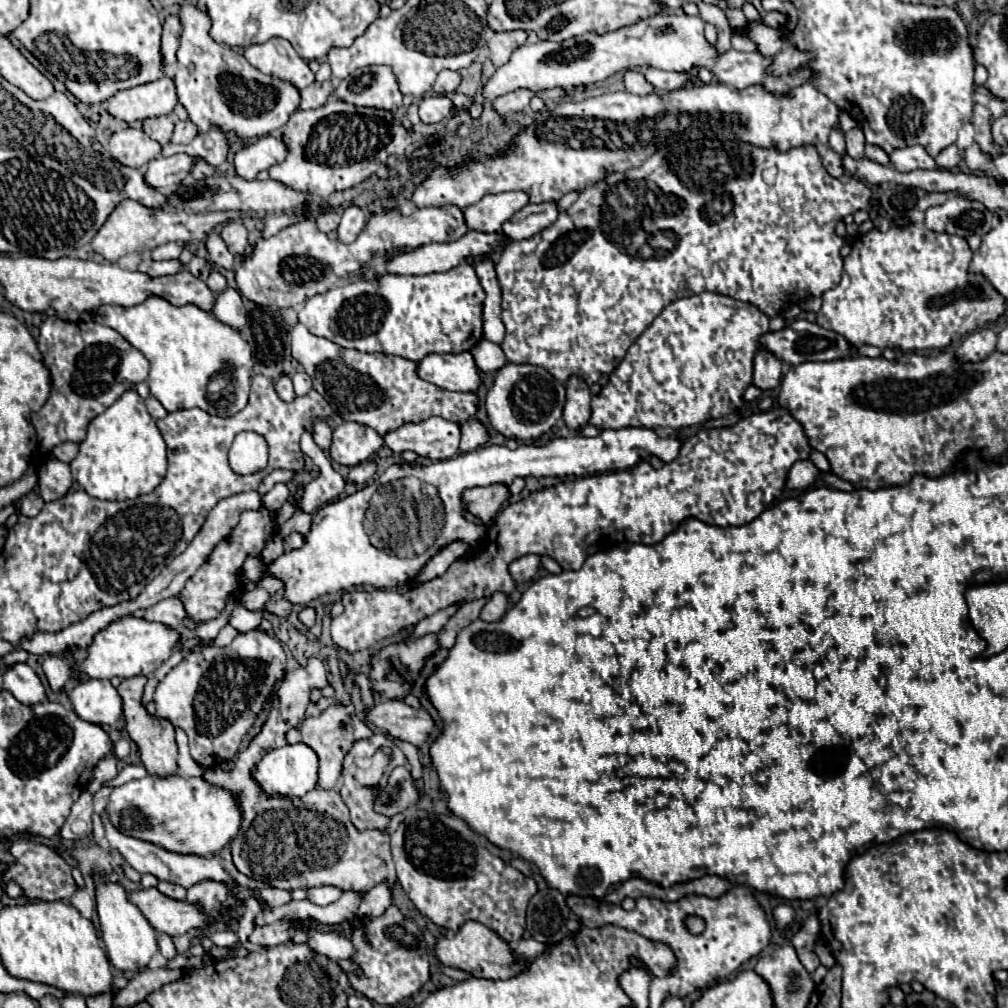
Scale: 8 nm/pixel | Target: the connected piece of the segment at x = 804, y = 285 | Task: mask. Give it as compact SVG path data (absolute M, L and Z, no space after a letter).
M702 140L702 142L698 142L698 144L696 144L696 142L694 142L694 144L692 144L692 142L684 142L684 144L680 142L680 148L662 148L662 150L658 150L654 156L650 156L640 168L634 168L634 180L630 180L630 174L620 174L620 172L608 174L606 178L602 178L602 180L596 182L594 186L590 186L590 188L586 188L584 192L580 192L578 200L576 200L566 212L562 212L562 214L558 216L558 220L556 220L550 228L546 228L544 232L540 232L540 234L536 234L536 236L532 236L532 238L518 240L518 242L512 240L510 244L506 244L506 248L502 250L502 256L500 256L498 264L496 264L496 274L498 274L498 282L500 282L500 290L502 290L502 304L500 304L500 308L502 308L502 322L504 322L504 326L506 326L506 338L504 338L504 342L502 342L502 350L504 350L504 354L506 354L506 360L512 362L512 364L534 364L534 366L542 366L542 368L546 368L546 370L548 370L556 380L560 380L560 382L566 382L570 376L578 376L578 378L582 378L588 386L592 386L592 384L596 384L596 382L600 380L600 376L610 374L610 372L622 362L622 358L624 358L624 354L628 352L630 344L636 342L638 336L650 326L650 322L652 322L670 302L674 302L674 300L678 300L678 298L686 298L686 296L692 296L692 294L698 294L698 292L722 292L724 296L734 296L736 300L746 300L746 302L750 302L750 304L754 304L760 312L766 312L768 318L774 318L774 316L778 316L778 314L782 312L782 308L786 306L786 302L792 304L792 302L800 302L800 300L804 300L804 298L808 298L808 296L822 296L826 290L838 286L838 280L840 280L840 276L842 276L842 256L840 256L840 248L842 248L844 244L848 244L848 238L840 238L840 236L834 232L834 228L836 228L836 224L838 224L840 220L844 220L846 216L850 216L850 214L854 214L854 212L858 212L858 210L868 208L870 198L872 198L870 188L868 188L864 182L860 182L858 178L854 178L854 176L850 176L850 174L844 174L844 176L840 176L840 178L832 178L832 176L824 170L822 160L820 160L820 154L818 154L812 146L792 148L792 150L784 152L784 154L780 154L775 148L760 150L760 148L752 146L751 144L737 141L726 141L723 144L720 144L720 142L710 142L710 140Z

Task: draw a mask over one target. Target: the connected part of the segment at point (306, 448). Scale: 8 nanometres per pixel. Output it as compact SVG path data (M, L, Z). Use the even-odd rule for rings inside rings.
M310 432L302 434L302 452L306 456L312 458L314 464L318 464L320 468L320 476L317 476L304 486L302 498L296 502L296 508L300 508L302 512L314 514L318 508L322 508L324 504L332 502L346 486L344 478L332 468L330 460L326 458L326 454L316 446L316 442L312 440Z

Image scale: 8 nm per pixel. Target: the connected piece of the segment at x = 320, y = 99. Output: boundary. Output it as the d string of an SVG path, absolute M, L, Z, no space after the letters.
M314 82L308 88L300 90L300 110L310 110L322 106L328 96L332 94L332 84L330 82Z

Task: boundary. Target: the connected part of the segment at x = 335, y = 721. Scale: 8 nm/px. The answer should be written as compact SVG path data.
M332 704L324 712L320 712L318 716L306 718L302 722L300 730L302 730L302 742L308 744L320 758L318 776L320 776L320 786L326 788L326 790L336 786L336 782L340 778L340 770L342 770L342 760L350 752L352 744L360 738L370 738L372 736L370 728L356 716L354 704Z

